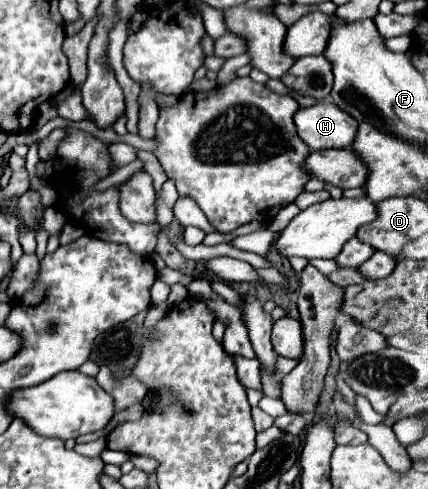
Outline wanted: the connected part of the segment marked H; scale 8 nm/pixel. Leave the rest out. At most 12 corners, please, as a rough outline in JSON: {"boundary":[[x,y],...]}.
{"boundary":[[330,100],[294,122],[312,150],[350,148],[358,122]]}

